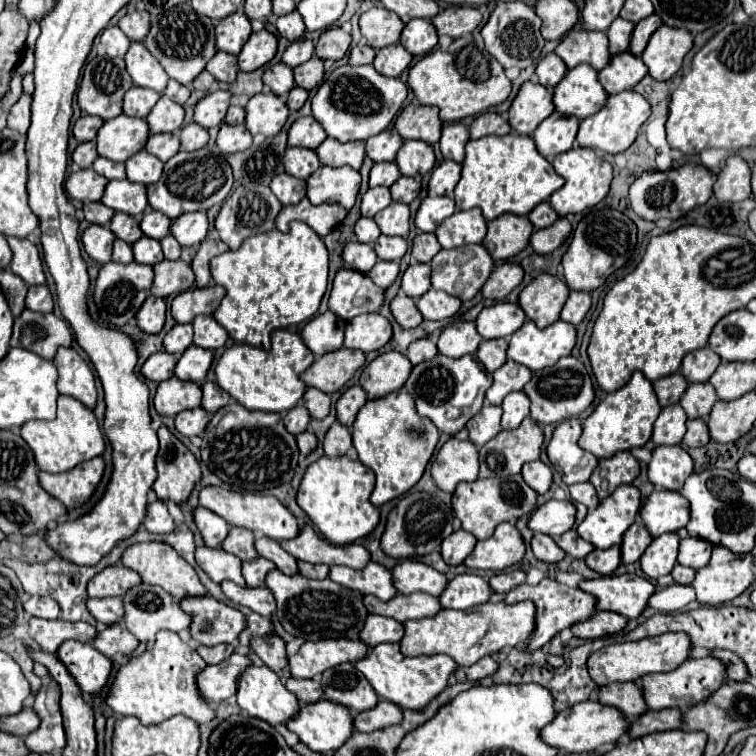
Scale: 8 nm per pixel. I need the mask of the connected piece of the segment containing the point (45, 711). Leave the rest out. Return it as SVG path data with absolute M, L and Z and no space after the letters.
M49 677L47 685L35 693L33 711L39 715L41 725L25 737L25 745L33 753L59 753L65 747L65 731L59 709L61 689L59 683Z

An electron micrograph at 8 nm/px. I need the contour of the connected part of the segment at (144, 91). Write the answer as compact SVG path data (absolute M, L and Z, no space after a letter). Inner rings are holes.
M131 87L125 93L125 103L123 103L123 113L129 117L147 117L153 105L157 103L159 93L147 87Z

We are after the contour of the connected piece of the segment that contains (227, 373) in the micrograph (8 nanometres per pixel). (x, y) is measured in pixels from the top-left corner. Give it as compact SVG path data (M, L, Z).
M277 329L271 337L269 351L251 345L233 345L225 349L223 357L215 365L215 375L219 387L249 411L285 413L303 397L307 385L299 379L299 375L313 363L313 359L313 353L307 349L298 333Z

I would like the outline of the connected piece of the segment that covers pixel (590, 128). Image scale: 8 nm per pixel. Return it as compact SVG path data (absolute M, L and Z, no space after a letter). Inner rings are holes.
M621 91L617 95L611 95L599 113L581 121L579 133L577 133L577 143L581 147L591 147L591 149L611 153L611 155L623 153L635 141L639 127L647 121L649 113L651 113L649 103L637 91Z

